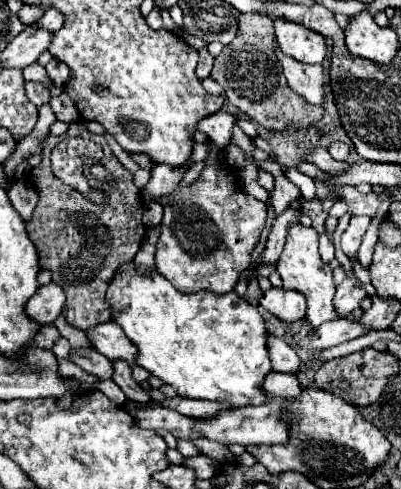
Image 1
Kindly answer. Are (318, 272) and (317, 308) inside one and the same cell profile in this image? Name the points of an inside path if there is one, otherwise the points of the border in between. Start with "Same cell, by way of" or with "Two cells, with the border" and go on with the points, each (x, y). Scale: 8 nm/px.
Same cell, by way of (320, 290)

